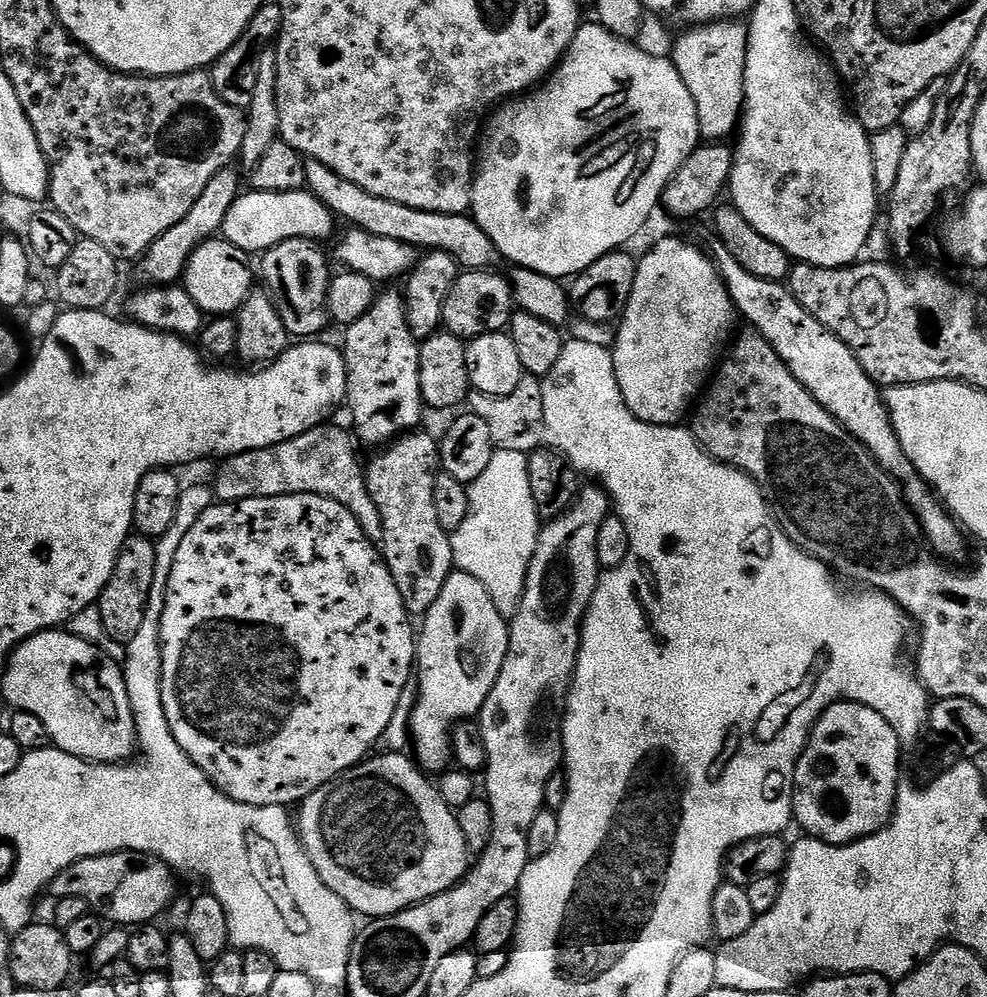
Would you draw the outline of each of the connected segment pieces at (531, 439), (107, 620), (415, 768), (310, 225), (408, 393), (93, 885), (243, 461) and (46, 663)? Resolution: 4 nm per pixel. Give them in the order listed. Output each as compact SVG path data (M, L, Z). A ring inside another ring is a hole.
M523 375L521 382L516 386L512 394L504 398L493 398L480 393L476 389L471 389L466 401L469 411L482 418L486 426L490 429L491 442L497 451L509 450L517 451L524 455L529 455L543 447L545 443L545 406L542 403L542 382L537 376Z
M130 534L118 554L114 574L110 574L110 582L106 582L100 595L100 624L105 634L119 646L127 646L136 638L139 628L144 625L144 619L150 613L147 602L152 594L155 548L155 543L149 537Z
M388 752L385 756L375 756L365 759L364 763L357 764L348 772L343 772L341 776L336 780L331 780L326 786L314 790L314 794L310 794L300 801L298 805L300 813L295 813L294 816L294 823L300 838L300 847L310 858L314 870L318 870L318 878L330 890L334 890L334 894L338 894L338 898L342 898L342 902L347 904L353 913L360 915L361 912L364 918L393 916L395 912L413 908L414 905L420 904L423 900L428 900L431 896L437 896L453 888L459 880L464 879L470 867L470 853L466 846L466 838L462 838L462 826L458 826L456 812L450 806L446 806L446 802L442 802L439 787L433 781L432 784L428 781L431 779L425 775L411 755L399 756L396 752Z
M307 190L298 192L245 191L230 206L222 229L223 239L238 246L246 254L263 254L287 240L321 242L332 232L332 212Z
M381 291L371 310L362 314L355 322L347 325L342 343L344 365L348 371L348 395L346 409L352 415L356 427L354 436L361 445L387 446L393 440L421 427L420 408L420 344L414 338L404 313L404 297L399 291Z
M111 852L108 856L91 856L66 866L66 870L49 882L46 892L56 900L82 898L95 915L113 925L143 926L155 921L155 916L175 898L175 879L172 869L157 856L147 856L144 852Z
M325 422L306 430L306 434L298 434L298 438L290 438L262 450L229 456L216 472L215 499L231 502L255 496L318 494L346 506L346 510L358 518L358 526L362 526L369 540L379 542L382 538L382 518L368 493L366 472L362 460L360 464L356 457L357 445L349 433L348 436L342 429L335 428L332 422Z
M68 630L39 632L12 649L8 666L2 672L4 696L13 704L11 707L15 711L37 716L46 725L52 744L66 754L87 760L90 764L119 764L127 761L137 751L138 745L136 716L132 713L130 694L126 690L124 669L90 641L64 631Z

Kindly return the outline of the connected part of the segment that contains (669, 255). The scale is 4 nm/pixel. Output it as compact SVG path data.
M660 240L644 257L641 255L636 266L634 290L630 294L630 302L626 306L624 315L621 316L618 321L618 327L620 327L620 329L616 332L616 348L613 347L611 349L612 361L614 362L614 374L618 378L618 386L622 390L622 398L626 398L626 406L628 409L635 414L639 420L647 424L679 425L681 421L683 421L680 419L682 419L684 415L686 415L685 417L689 415L694 401L705 391L706 380L704 384L703 372L706 371L712 363L715 365L717 361L721 359L722 351L720 352L720 347L722 347L724 343L727 345L729 341L733 339L732 316L735 317L736 315L737 311L734 305L732 305L728 287L725 286L719 270L716 269L715 260L712 259L711 255L709 255L705 249L703 252L702 249L695 248L694 245L687 244L684 240Z

